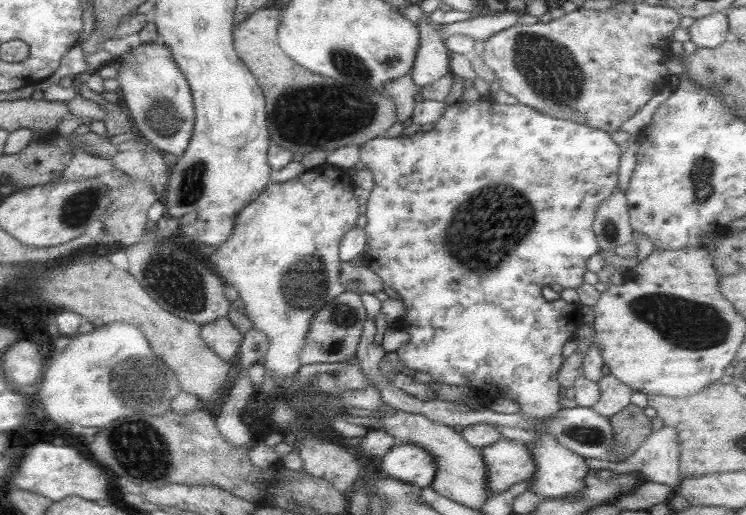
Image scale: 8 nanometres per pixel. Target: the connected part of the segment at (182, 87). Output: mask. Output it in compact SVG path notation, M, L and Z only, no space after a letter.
M145 42L131 50L127 58L117 58L113 64L117 71L119 104L127 111L137 138L155 150L179 158L191 138L194 110L188 84L173 62L171 52L157 42Z

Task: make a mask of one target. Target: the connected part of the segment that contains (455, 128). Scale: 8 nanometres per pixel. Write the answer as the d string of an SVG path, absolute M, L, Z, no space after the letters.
M479 99L474 104L461 101L446 105L441 116L434 122L433 128L427 132L417 130L412 135L397 138L379 136L360 146L359 161L365 164L365 169L369 170L373 177L373 188L365 195L366 222L363 230L369 249L363 253L362 264L379 276L383 287L393 290L403 304L405 314L394 327L407 333L409 339L394 352L405 368L425 372L432 382L481 390L487 394L488 400L507 398L519 406L519 414L539 424L556 414L557 410L561 410L557 383L558 371L563 360L561 348L565 342L574 338L576 331L583 324L581 306L577 303L566 304L561 299L548 304L540 291L552 283L559 284L563 289L579 287L586 271L585 260L599 250L591 222L597 204L603 198L607 198L617 186L617 166L623 151L623 147L617 145L609 135L608 132L591 128L586 124L545 116L517 102L496 104L493 100L488 103Z

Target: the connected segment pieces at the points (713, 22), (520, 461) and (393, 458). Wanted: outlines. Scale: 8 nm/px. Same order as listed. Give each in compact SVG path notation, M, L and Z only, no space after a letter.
M711 12L707 16L696 18L686 29L689 40L699 48L718 47L730 38L724 12Z
M501 438L480 450L485 464L485 486L489 495L499 494L513 484L529 479L535 464L530 446Z
M396 444L379 462L379 472L383 476L419 489L430 486L435 469L433 458L423 448L411 444Z

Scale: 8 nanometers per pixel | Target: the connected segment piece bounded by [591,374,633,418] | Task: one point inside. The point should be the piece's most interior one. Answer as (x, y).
(613, 395)

